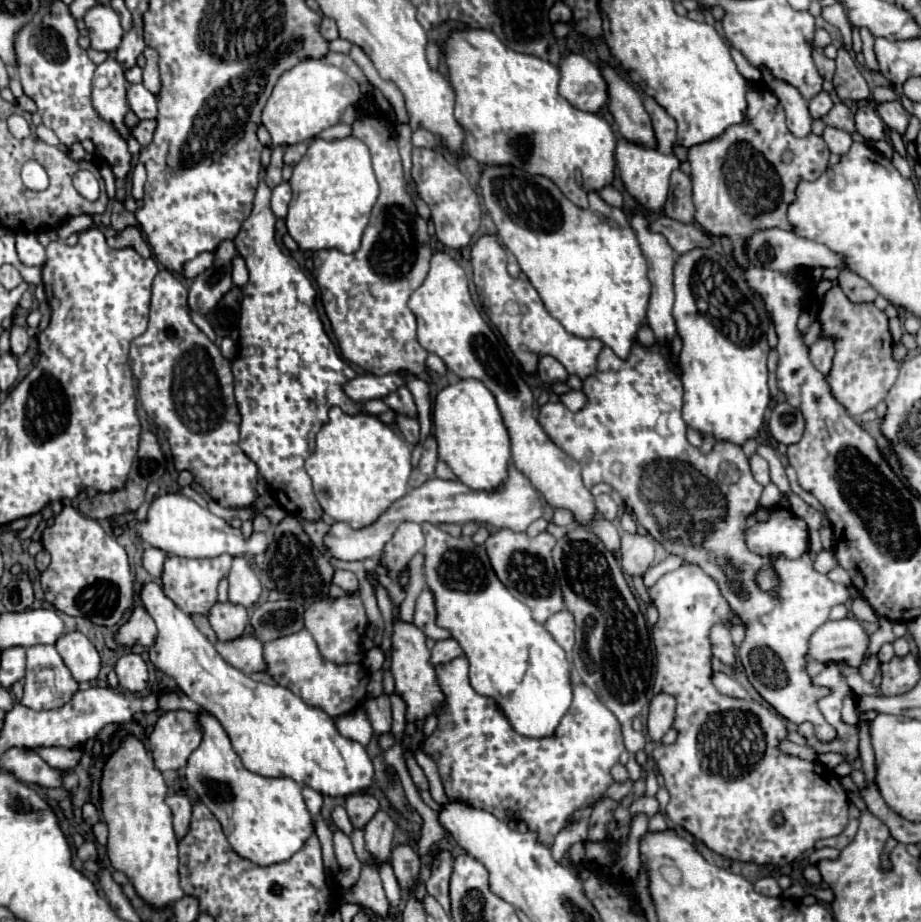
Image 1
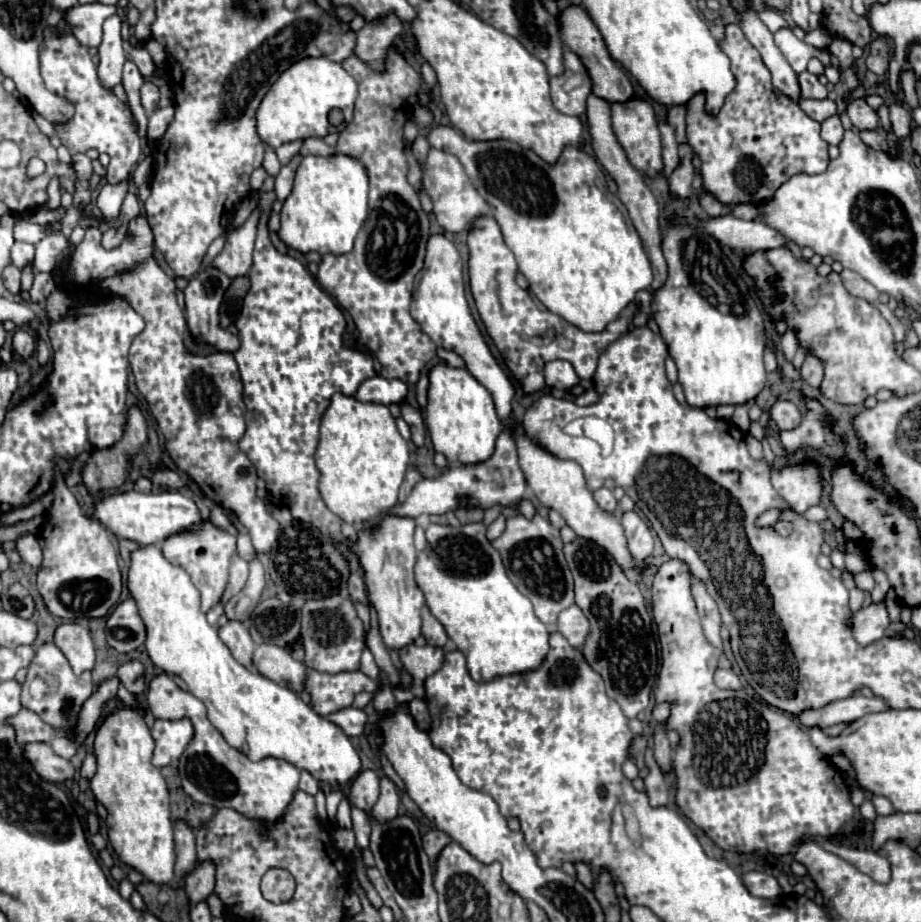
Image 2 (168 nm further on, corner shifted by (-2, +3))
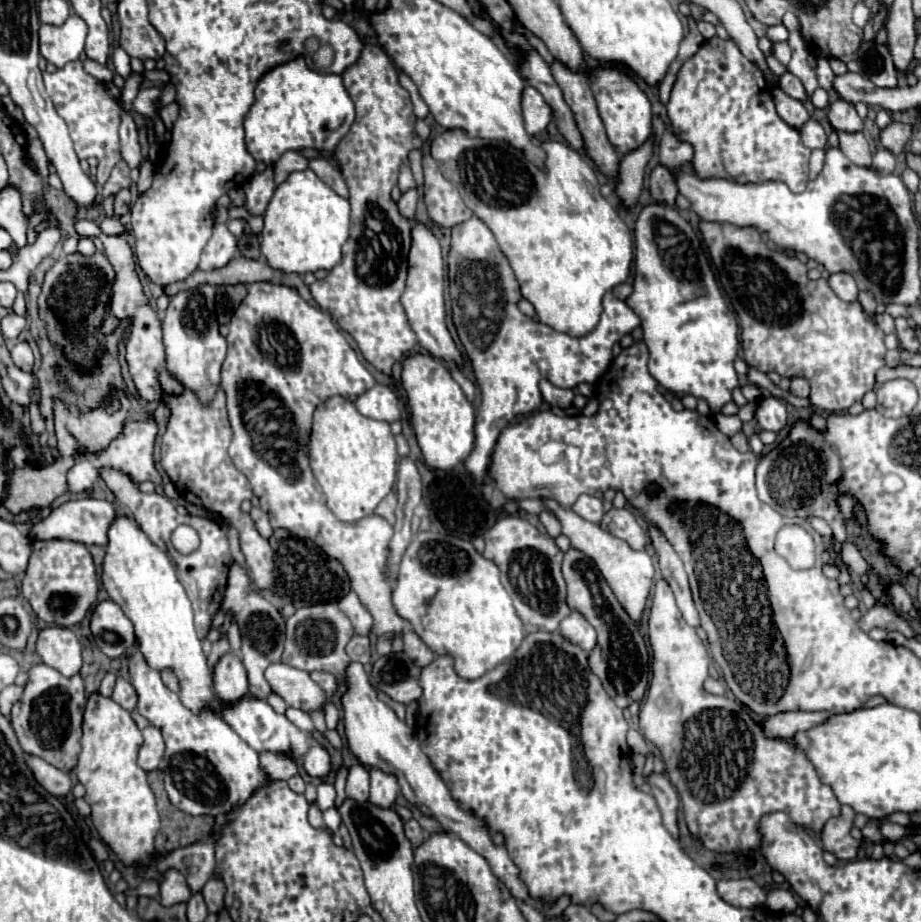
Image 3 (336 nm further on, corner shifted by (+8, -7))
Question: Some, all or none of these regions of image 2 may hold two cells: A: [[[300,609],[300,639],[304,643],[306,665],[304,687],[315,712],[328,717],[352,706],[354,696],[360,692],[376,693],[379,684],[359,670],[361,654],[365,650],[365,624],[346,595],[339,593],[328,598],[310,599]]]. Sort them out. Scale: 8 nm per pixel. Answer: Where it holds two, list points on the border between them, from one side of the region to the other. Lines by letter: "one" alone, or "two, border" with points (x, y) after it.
A: two, border (306, 667), (328, 673), (358, 670)

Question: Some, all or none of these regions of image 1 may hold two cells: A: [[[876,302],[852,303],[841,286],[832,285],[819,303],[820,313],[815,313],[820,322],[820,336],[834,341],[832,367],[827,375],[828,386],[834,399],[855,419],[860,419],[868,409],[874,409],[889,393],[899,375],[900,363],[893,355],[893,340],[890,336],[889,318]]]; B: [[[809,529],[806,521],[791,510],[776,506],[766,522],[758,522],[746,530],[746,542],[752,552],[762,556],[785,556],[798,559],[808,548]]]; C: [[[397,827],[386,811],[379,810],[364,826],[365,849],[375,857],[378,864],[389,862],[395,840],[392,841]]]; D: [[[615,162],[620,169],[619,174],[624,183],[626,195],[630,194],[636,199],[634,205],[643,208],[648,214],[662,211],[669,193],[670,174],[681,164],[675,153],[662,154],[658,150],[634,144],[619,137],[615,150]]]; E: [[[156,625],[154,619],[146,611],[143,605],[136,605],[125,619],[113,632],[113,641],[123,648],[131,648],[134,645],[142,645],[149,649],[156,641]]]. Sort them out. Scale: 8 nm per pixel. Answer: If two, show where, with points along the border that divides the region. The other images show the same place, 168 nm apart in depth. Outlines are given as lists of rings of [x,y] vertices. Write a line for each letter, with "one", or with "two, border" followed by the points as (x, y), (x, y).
A: one
B: one
C: one
D: one
E: one

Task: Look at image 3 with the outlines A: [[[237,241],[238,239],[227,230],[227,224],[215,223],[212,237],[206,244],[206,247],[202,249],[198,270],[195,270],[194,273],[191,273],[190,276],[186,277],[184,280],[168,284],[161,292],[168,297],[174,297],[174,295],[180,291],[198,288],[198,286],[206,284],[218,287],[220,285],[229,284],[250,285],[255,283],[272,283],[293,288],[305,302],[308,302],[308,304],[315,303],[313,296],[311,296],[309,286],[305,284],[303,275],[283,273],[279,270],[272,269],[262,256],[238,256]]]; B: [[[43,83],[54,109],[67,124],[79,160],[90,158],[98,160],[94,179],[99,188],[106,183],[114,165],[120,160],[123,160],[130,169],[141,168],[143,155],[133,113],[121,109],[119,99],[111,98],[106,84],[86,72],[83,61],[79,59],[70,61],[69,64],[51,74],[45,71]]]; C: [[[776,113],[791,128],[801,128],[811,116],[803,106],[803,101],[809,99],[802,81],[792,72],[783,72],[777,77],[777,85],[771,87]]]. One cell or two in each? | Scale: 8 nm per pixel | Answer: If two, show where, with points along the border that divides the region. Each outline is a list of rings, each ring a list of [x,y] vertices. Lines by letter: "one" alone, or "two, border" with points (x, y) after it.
A: two, border (237, 256), (235, 255), (220, 267), (210, 270), (198, 270)
B: two, border (122, 110), (118, 126), (118, 143), (121, 159)
C: two, border (777, 84), (787, 95), (802, 101)

